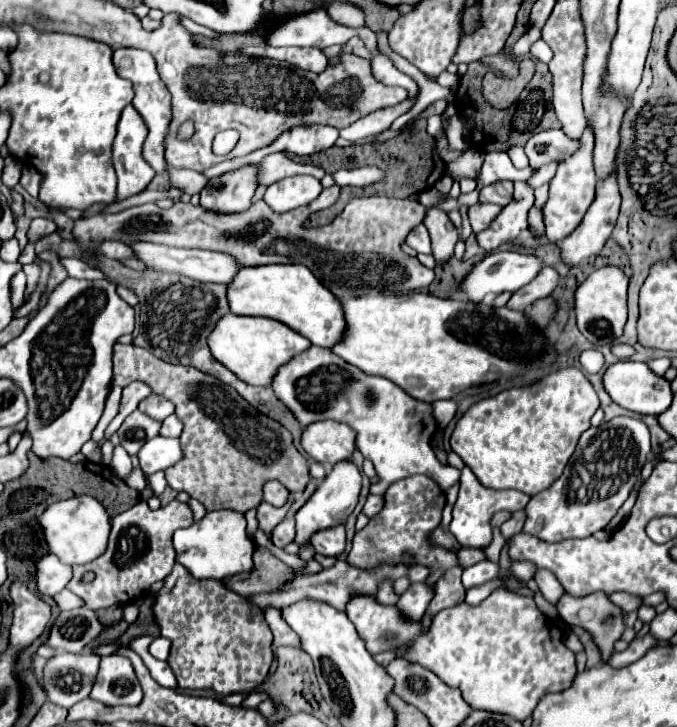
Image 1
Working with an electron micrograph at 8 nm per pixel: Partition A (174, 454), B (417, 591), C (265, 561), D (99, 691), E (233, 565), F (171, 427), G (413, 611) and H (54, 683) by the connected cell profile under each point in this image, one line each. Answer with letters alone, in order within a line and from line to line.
A
B G
C
D
E
F
H

